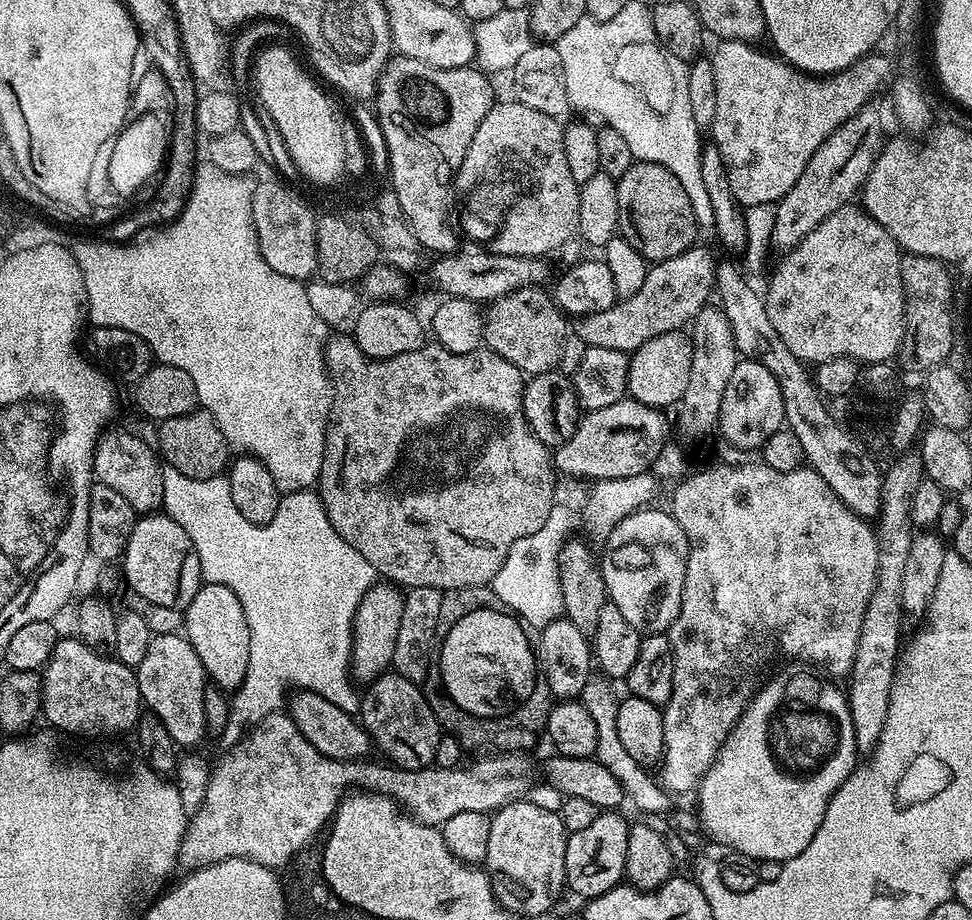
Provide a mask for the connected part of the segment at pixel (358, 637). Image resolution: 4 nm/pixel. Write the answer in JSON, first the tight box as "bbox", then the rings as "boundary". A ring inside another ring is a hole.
{"bbox":[350,582,404,686],"boundary":[[[377,582],[373,584],[369,592],[362,598],[352,623],[352,663],[350,665],[350,675],[357,685],[367,686],[392,668],[394,642],[398,642],[398,626],[402,623],[403,605],[404,592],[391,582]]]}

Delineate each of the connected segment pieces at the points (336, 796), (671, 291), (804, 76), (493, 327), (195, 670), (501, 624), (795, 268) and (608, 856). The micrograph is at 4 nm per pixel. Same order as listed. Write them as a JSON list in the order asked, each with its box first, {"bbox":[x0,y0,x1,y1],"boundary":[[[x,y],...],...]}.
[{"bbox":[178,711,528,870],"boundary":[[[283,711],[272,712],[262,718],[262,722],[249,728],[244,737],[223,755],[220,765],[211,769],[205,798],[197,806],[196,812],[191,813],[184,837],[180,839],[178,864],[181,869],[208,868],[212,864],[234,858],[253,860],[273,870],[283,869],[313,839],[311,836],[323,824],[325,827],[331,821],[336,815],[336,807],[349,790],[386,796],[420,823],[443,826],[447,820],[454,818],[454,814],[462,814],[462,810],[495,813],[504,805],[521,799],[528,788],[528,756],[524,754],[490,754],[492,756],[485,760],[474,761],[469,768],[429,766],[418,770],[398,768],[388,762],[375,764],[371,758],[335,760],[319,753]]]},{"bbox":[574,246,714,354],"boundary":[[[693,246],[674,258],[653,263],[638,294],[617,299],[610,310],[598,310],[598,314],[579,317],[574,324],[575,336],[582,338],[589,348],[606,346],[606,350],[622,350],[631,354],[638,346],[650,342],[650,338],[658,338],[658,334],[679,332],[691,325],[709,303],[708,295],[712,296],[714,292],[714,257],[700,247]]]},{"bbox":[710,40,893,208],"boundary":[[[720,40],[717,45],[710,54],[714,87],[717,90],[710,140],[718,146],[718,154],[730,178],[730,190],[744,208],[779,202],[790,190],[790,186],[798,182],[814,150],[822,146],[822,142],[837,126],[849,120],[858,109],[865,107],[871,101],[868,99],[885,87],[884,79],[889,75],[888,80],[893,75],[891,62],[877,54],[866,55],[840,72],[809,74],[792,67],[783,58],[759,52],[756,46],[743,40]]]},{"bbox":[483,287,570,377],"boundary":[[[543,287],[520,288],[517,292],[511,292],[509,296],[504,296],[491,305],[492,309],[487,309],[484,317],[484,338],[483,343],[491,351],[496,352],[506,362],[510,362],[521,372],[529,377],[537,376],[543,372],[553,371],[559,365],[562,346],[566,338],[570,335],[570,320],[560,308],[551,295],[544,293]]]},{"bbox":[134,632,206,746],"boundary":[[[175,632],[165,636],[153,635],[146,655],[134,671],[143,707],[149,712],[158,714],[158,718],[162,718],[166,730],[170,730],[170,738],[174,738],[178,746],[196,744],[203,736],[206,736],[206,706],[204,705],[206,677],[202,662],[198,654],[194,654],[194,646],[190,646],[187,636]]]},{"bbox":[441,609,538,718],"boundary":[[[478,609],[467,614],[441,647],[444,692],[463,711],[478,717],[500,718],[496,716],[522,705],[534,690],[538,675],[534,644],[524,633],[525,625],[515,615],[502,611]]]},{"bbox":[763,206,904,364],"boundary":[[[845,206],[834,210],[830,218],[826,218],[806,238],[802,238],[793,248],[783,253],[784,261],[772,272],[772,281],[768,284],[768,293],[763,293],[763,300],[766,312],[769,315],[770,323],[777,330],[778,336],[786,342],[786,347],[792,354],[796,355],[803,362],[819,362],[829,360],[832,356],[848,356],[851,360],[867,364],[888,362],[899,353],[902,334],[904,333],[904,287],[900,282],[900,257],[901,249],[898,247],[891,234],[881,224],[864,211],[863,207]]]},{"bbox":[564,810,629,898],"boundary":[[[616,810],[601,811],[594,823],[571,833],[566,842],[566,866],[564,879],[569,889],[573,888],[583,898],[601,896],[617,887],[625,879],[627,836],[629,821],[620,817]]]}]

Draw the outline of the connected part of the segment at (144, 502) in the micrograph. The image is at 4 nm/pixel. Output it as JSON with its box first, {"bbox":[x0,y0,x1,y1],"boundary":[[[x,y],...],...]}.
{"bbox":[92,430,164,514],"boundary":[[[108,430],[100,437],[96,453],[92,459],[92,471],[99,483],[118,490],[126,502],[138,514],[152,514],[164,503],[162,494],[162,460],[157,449],[152,448],[140,436],[132,432],[112,432]]]}

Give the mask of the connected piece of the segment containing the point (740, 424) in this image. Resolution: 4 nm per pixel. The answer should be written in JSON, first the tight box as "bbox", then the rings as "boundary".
{"bbox":[719,359,784,450],"boundary":[[[741,359],[736,365],[734,374],[730,374],[730,382],[726,382],[726,394],[722,394],[719,435],[724,435],[736,448],[760,450],[773,434],[781,431],[784,423],[782,394],[779,392],[779,384],[775,381],[774,374],[758,362]]]}

